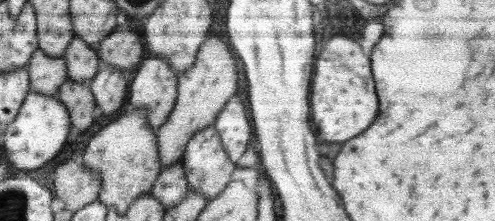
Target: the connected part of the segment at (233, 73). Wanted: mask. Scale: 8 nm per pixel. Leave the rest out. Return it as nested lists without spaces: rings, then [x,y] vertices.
[[[211,34],[211,36],[207,35],[205,41],[201,43],[193,66],[181,71],[177,77],[176,105],[169,113],[167,121],[156,132],[161,168],[182,160],[188,141],[192,139],[193,135],[214,124],[219,112],[237,92],[239,72],[237,71],[237,62],[229,50],[229,46],[217,34]]]

